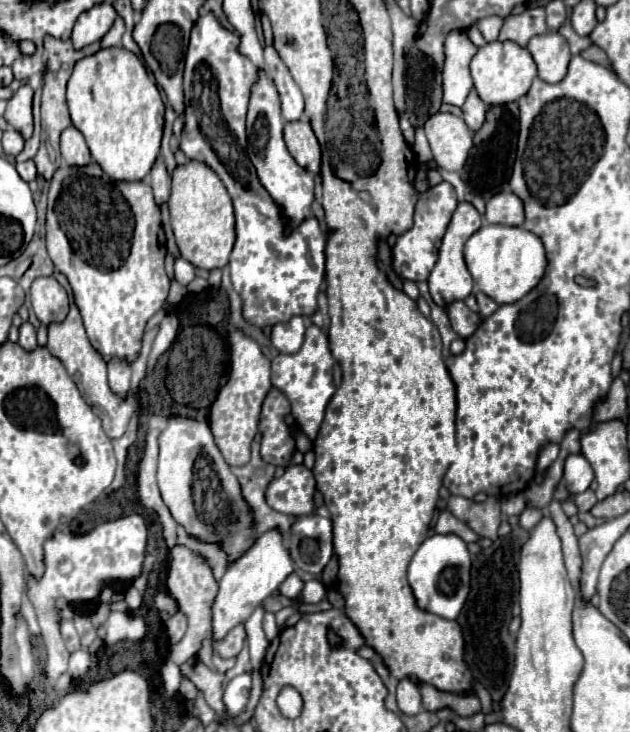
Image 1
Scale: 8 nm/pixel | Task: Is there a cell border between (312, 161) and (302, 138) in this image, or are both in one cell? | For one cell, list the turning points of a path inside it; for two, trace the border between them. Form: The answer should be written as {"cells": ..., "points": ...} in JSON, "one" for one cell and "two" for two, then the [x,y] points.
{"cells":"one","points":[[306,150]]}

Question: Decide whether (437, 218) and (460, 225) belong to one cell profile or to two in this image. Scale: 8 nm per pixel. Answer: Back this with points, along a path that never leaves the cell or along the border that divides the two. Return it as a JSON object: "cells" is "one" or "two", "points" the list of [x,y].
{"cells":"two","points":[[439,253],[443,237],[445,236],[447,227],[451,222],[453,213],[455,212],[455,209],[457,208],[458,202],[460,200]]}

